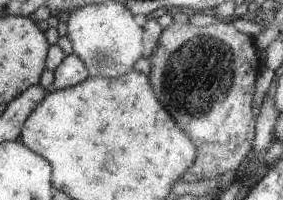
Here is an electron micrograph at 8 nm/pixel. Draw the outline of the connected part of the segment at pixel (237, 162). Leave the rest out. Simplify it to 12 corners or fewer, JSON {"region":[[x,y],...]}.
{"region":[[233,21],[173,23],[149,56],[191,136],[182,179],[241,170],[263,69]]}

